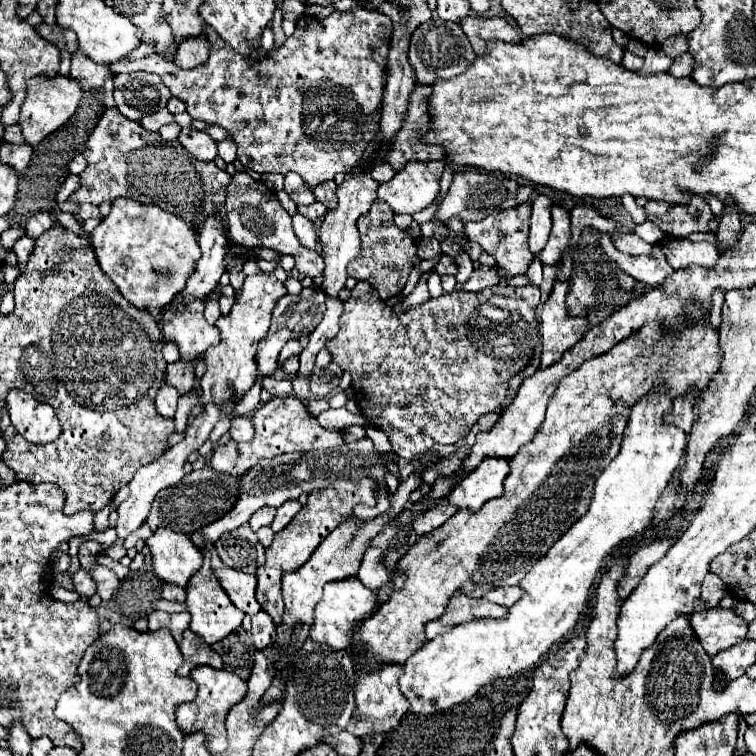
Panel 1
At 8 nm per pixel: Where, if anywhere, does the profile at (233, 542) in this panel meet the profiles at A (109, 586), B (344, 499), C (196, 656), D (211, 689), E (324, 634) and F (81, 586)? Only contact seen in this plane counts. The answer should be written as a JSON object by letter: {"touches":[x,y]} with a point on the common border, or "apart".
{"A":"apart","B":{"touches":[263,563]},"C":"apart","D":"apart","E":"apart","F":"apart"}

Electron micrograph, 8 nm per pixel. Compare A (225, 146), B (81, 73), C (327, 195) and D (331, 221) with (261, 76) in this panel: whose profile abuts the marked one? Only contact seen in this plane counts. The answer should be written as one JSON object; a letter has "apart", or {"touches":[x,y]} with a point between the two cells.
{"A":{"touches":[236,146]},"B":{"touches":[111,70]},"C":{"touches":[322,182]},"D":{"touches":[352,168]}}

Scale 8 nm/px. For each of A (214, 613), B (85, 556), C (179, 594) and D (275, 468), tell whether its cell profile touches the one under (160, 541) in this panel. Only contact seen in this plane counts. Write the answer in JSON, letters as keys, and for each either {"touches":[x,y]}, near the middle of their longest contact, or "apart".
{"A":{"touches":[197,570]},"B":"apart","C":{"touches":[175,584]},"D":{"touches":[194,544]}}

